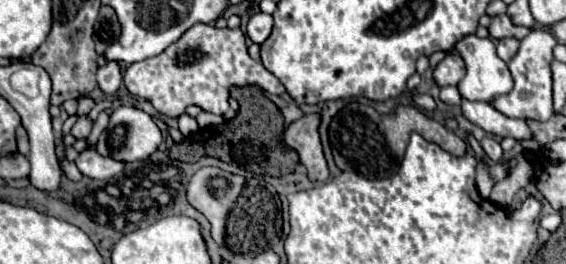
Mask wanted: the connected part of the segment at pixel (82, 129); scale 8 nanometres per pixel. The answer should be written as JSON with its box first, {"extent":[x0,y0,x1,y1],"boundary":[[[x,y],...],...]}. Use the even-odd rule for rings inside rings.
{"extent":[73,117,93,139],"boundary":[[[81,117],[75,125],[73,125],[73,135],[77,137],[77,139],[85,139],[89,133],[91,133],[91,129],[93,129],[93,121],[89,119],[89,117]]]}

